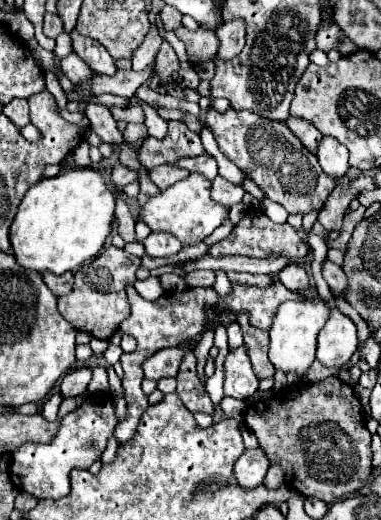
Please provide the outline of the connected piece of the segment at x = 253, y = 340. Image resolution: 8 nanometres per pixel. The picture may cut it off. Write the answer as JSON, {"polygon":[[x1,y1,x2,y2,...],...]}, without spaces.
{"polygon":[[248,313,237,315,236,322,241,325,244,344,249,347,249,359,253,363,253,371,257,379,271,377,275,373,275,367,269,361,269,334,267,331,253,327,249,321]]}

